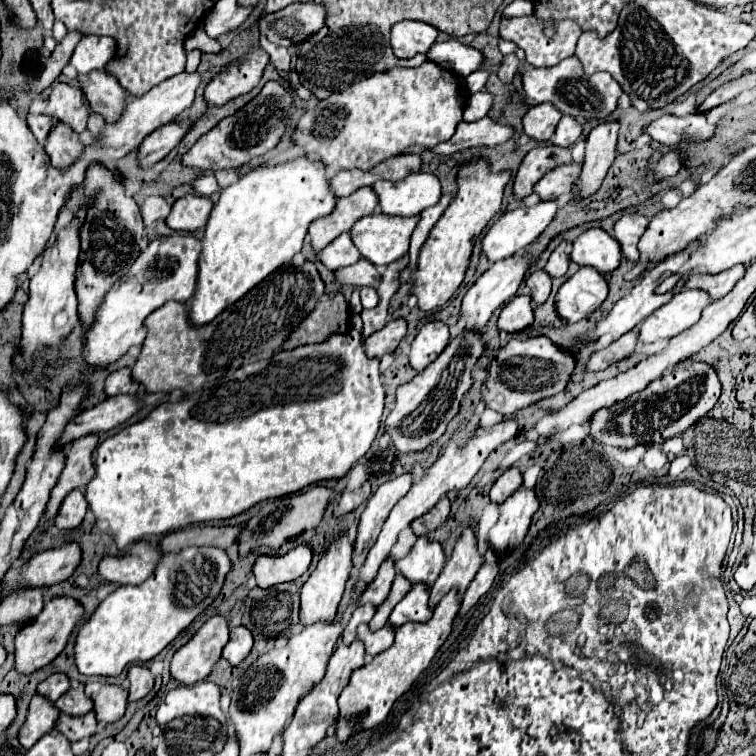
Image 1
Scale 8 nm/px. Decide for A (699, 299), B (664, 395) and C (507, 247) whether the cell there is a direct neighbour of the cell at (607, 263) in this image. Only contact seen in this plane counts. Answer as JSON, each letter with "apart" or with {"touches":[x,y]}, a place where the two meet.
{"A":"apart","B":"apart","C":"apart"}

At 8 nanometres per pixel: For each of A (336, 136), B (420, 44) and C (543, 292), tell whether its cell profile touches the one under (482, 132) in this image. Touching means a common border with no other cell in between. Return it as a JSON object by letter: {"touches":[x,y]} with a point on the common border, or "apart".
{"A":{"touches":[449,138]},"B":"apart","C":"apart"}

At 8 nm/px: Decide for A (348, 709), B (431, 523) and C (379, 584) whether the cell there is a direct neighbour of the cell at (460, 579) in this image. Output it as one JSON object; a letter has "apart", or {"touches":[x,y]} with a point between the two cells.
{"A":{"touches":[448,593]},"B":"apart","C":"apart"}

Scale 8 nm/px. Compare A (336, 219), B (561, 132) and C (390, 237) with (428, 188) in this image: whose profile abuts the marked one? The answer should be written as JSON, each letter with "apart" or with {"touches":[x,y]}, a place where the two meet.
{"A":{"touches":[376,196]},"B":"apart","C":{"touches":[397,215]}}

